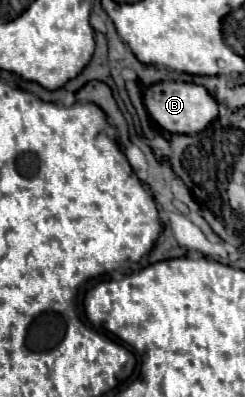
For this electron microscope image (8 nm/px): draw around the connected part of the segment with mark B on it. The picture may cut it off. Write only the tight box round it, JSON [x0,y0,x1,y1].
[144,80,218,134]

